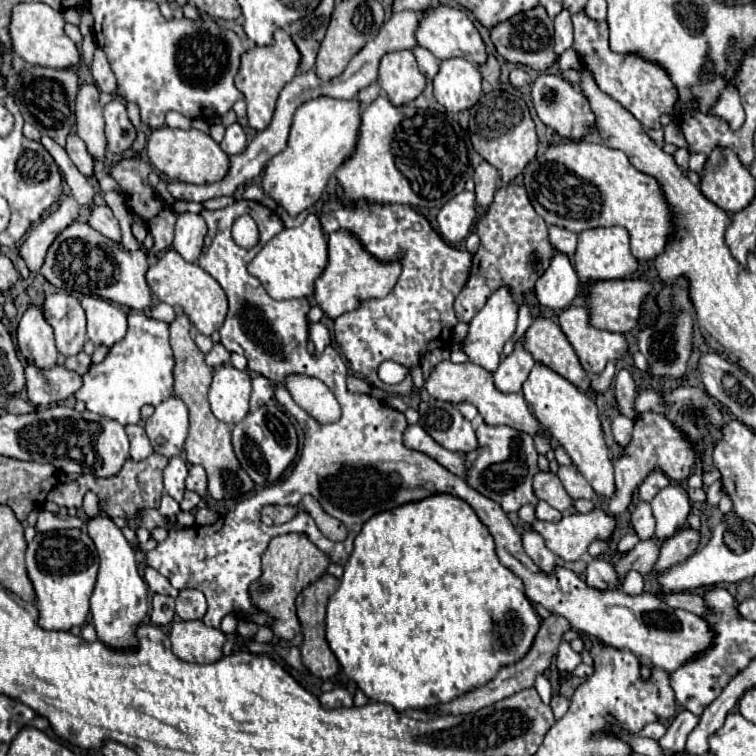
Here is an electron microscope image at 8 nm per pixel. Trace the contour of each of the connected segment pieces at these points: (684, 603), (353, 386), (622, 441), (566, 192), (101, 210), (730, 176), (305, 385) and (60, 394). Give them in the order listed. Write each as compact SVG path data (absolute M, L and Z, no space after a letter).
M679 592L679 594L661 594L661 598L671 606L671 608L683 608L689 610L697 616L705 616L711 610L707 608L707 604L703 602L703 596L699 594L691 594L691 592Z
M347 376L347 388L351 390L351 392L361 392L361 394L369 394L371 392L371 386L363 380L363 378L359 378L359 376Z
M617 416L611 424L611 430L613 430L613 440L615 444L619 446L627 446L629 444L629 438L633 434L633 420L631 418L625 418L625 416Z
M559 140L555 144L549 144L539 158L533 158L525 166L523 176L523 186L527 190L531 206L549 226L567 228L577 234L587 228L623 226L629 232L631 252L637 260L651 260L665 250L665 244L673 232L669 204L665 202L657 180L635 170L621 150L587 140Z
M93 206L89 226L113 242L121 242L121 228L109 206Z
M715 148L701 174L701 192L727 214L735 214L753 200L755 182L733 150Z
M291 376L289 392L319 422L335 422L341 416L341 408L331 394L331 390L317 378L309 376Z
M33 364L25 366L27 396L35 406L49 406L61 402L81 388L81 376L57 364L51 370L41 370Z

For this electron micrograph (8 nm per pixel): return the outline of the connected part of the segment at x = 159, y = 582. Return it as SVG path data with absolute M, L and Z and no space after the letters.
M151 566L145 568L143 578L145 578L149 590L155 592L155 594L165 594L165 596L173 596L173 598L179 594L179 592L171 586L171 582L169 582L165 576L161 576L157 570L153 570Z

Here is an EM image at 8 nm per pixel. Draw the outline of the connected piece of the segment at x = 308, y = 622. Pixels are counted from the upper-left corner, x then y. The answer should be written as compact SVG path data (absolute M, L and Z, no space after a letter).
M323 574L317 582L309 584L297 598L297 618L301 622L301 630L303 630L303 644L301 644L301 660L305 664L305 668L313 674L319 676L323 680L335 678L341 670L339 660L335 658L335 654L331 652L327 640L325 640L325 608L327 608L327 600L329 596L337 590L339 580L331 574Z

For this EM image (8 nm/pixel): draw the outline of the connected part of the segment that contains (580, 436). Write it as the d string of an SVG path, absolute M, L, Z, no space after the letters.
M541 364L533 366L527 382L523 384L523 396L539 424L551 434L551 438L557 440L559 446L567 450L571 464L577 466L577 470L589 480L593 490L603 498L611 498L615 494L613 462L597 416L595 402L587 394L577 390L569 380Z

